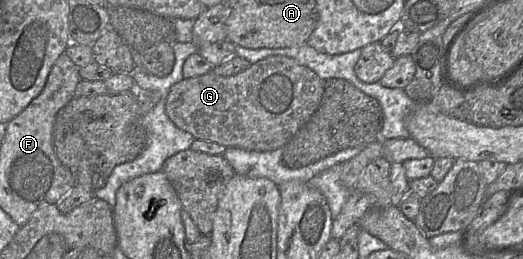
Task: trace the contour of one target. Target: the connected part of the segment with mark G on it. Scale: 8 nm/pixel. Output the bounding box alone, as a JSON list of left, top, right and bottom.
[165,56,325,152]

